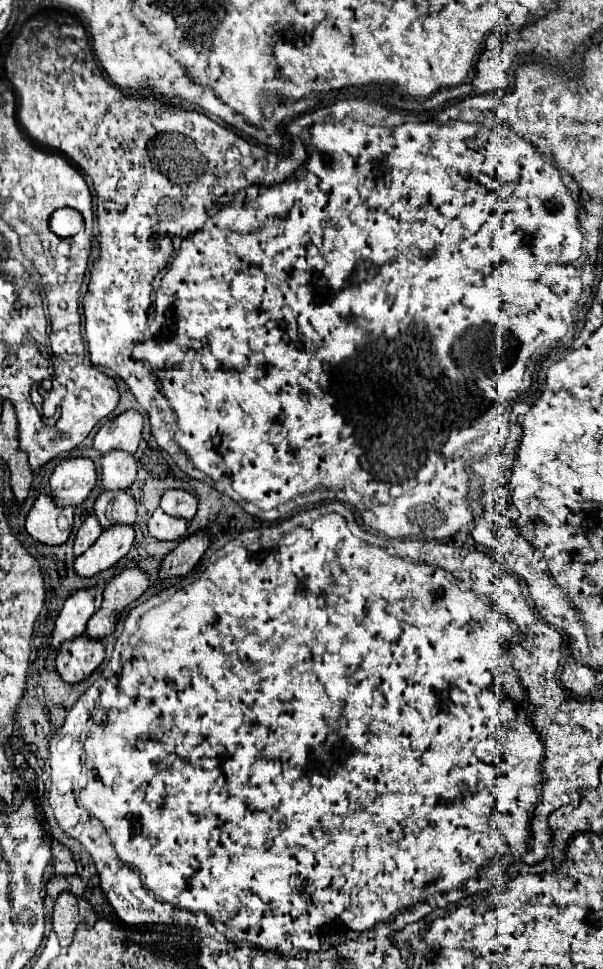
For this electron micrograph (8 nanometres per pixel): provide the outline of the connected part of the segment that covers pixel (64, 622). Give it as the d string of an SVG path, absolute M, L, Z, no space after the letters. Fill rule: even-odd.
M103 581L97 583L97 589L87 589L87 591L77 591L73 597L69 597L59 611L55 619L55 627L51 633L51 647L59 651L59 647L65 641L71 641L79 635L85 633L87 621L91 615L101 607L101 597L97 597L97 591L103 589Z

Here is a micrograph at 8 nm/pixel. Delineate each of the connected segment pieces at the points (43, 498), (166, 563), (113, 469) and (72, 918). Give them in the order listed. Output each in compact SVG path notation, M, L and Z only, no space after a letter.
M39 495L27 515L27 533L43 545L63 545L71 533L71 527L59 525L59 515L63 509L53 507L49 495Z
M191 535L183 539L163 561L159 569L159 579L185 577L203 557L209 547L209 535Z
M111 451L101 457L101 485L107 491L127 491L137 475L137 463L133 455L121 455Z
M61 893L55 901L55 911L53 911L53 931L59 937L61 947L69 947L73 941L75 929L81 923L81 913L79 913L79 901L75 895Z

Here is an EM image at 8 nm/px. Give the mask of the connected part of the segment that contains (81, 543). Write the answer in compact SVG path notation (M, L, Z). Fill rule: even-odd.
M89 515L85 519L85 523L81 525L81 529L77 531L77 537L75 537L75 543L73 543L73 555L79 557L81 553L85 553L101 535L101 527L95 519L95 515Z

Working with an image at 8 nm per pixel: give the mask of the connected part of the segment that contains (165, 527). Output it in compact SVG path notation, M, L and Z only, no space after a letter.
M155 509L155 513L147 521L147 531L157 541L177 541L185 535L187 523L183 519L173 519L171 515L165 515L161 509Z

